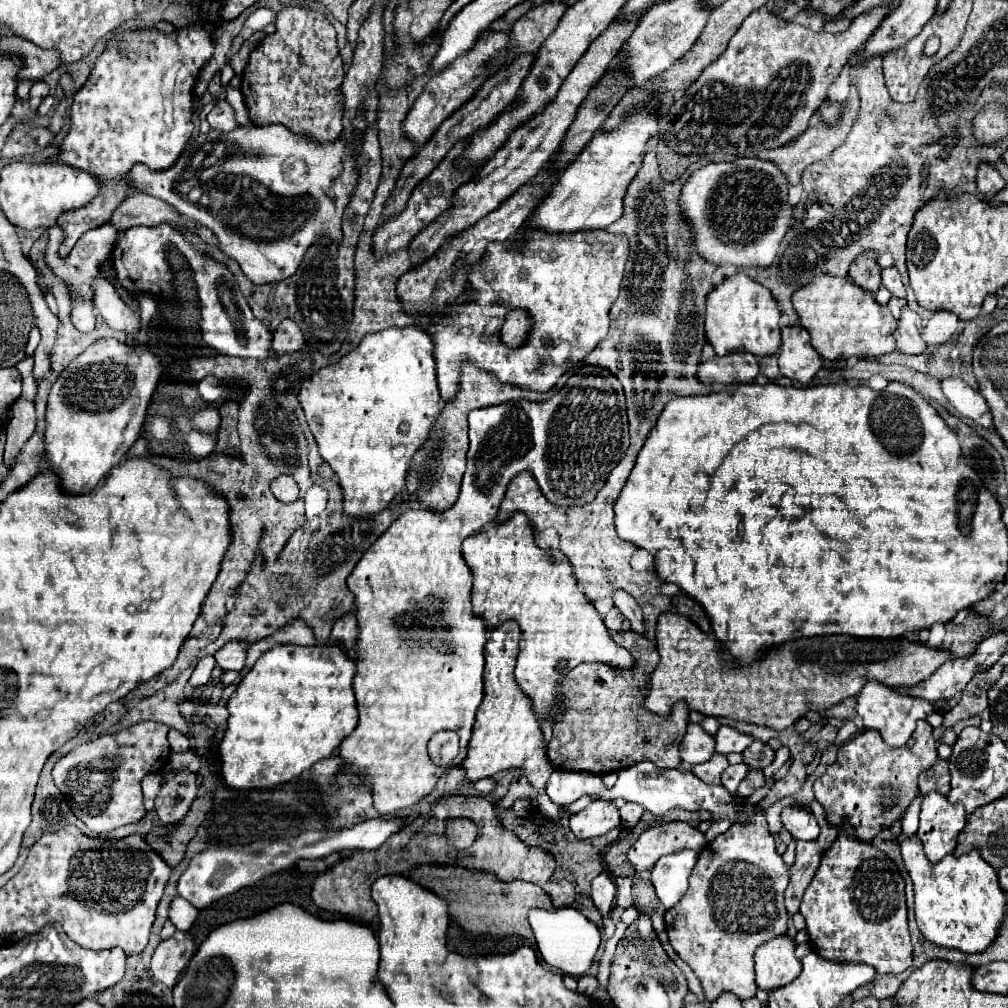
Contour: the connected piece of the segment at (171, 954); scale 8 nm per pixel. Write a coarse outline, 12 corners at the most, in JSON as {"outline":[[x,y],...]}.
{"outline":[[176,931],[152,957],[156,981],[172,987],[196,947],[190,931]]}

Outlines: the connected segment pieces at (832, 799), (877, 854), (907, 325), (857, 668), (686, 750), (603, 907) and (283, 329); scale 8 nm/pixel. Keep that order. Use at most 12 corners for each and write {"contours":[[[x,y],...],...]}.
{"contours":[[[922,719],[904,747],[862,731],[814,783],[834,825],[872,841],[938,759]],[[844,823],[802,897],[810,947],[912,965],[904,879]],[[904,305],[894,331],[896,347],[924,353],[922,317]],[[660,615],[644,705],[774,729],[856,697],[912,689],[948,659],[908,639],[800,637],[722,659]],[[688,723],[682,761],[704,763],[714,755],[714,737]],[[608,873],[592,881],[592,901],[608,917],[616,885]],[[292,319],[272,335],[272,351],[282,355],[304,347],[304,335]]]}

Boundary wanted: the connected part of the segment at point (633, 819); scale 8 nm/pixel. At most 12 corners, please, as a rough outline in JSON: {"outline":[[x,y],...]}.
{"outline":[[626,803],[620,809],[624,827],[640,821],[644,807]]}

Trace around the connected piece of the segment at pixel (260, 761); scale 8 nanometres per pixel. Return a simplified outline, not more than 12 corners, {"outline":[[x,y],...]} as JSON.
{"outline":[[274,645],[228,699],[222,775],[270,789],[358,725],[358,659]]}

